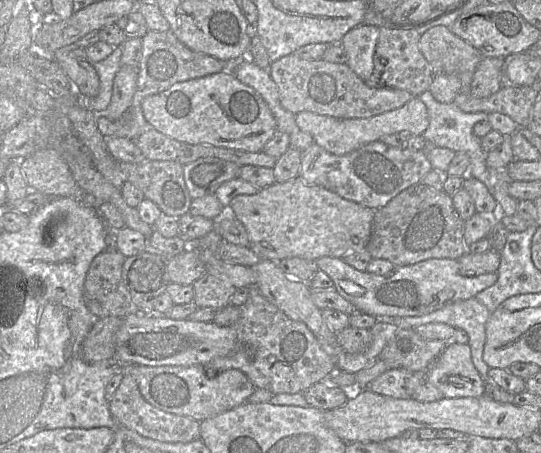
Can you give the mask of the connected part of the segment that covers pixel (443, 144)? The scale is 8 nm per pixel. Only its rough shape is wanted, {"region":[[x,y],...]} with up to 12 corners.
{"region":[[429,90],[422,137],[432,169],[446,173],[456,153],[470,158],[467,176],[493,195],[493,176],[474,125],[483,112],[440,103]]}

